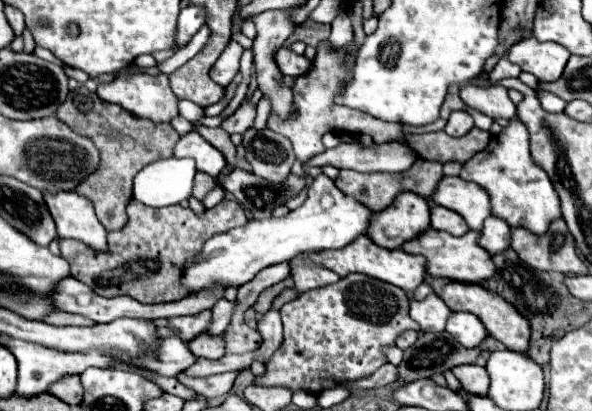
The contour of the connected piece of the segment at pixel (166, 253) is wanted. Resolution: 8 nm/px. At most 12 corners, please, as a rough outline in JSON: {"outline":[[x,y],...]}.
{"outline":[[236,200],[202,216],[128,204],[110,254],[60,240],[72,276],[142,304],[186,296],[184,266],[246,226]]}

